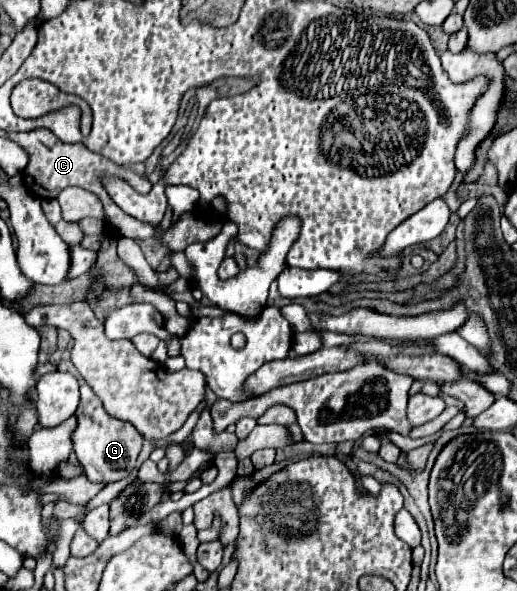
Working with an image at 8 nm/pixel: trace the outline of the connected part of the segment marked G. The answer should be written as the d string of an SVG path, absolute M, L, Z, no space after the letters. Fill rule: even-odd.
M87 384L81 386L81 402L75 416L77 416L77 428L71 434L71 442L75 458L85 468L87 478L91 482L107 482L107 484L125 478L133 470L135 460L143 448L141 434L129 422L121 422L109 416L103 408L101 398Z

